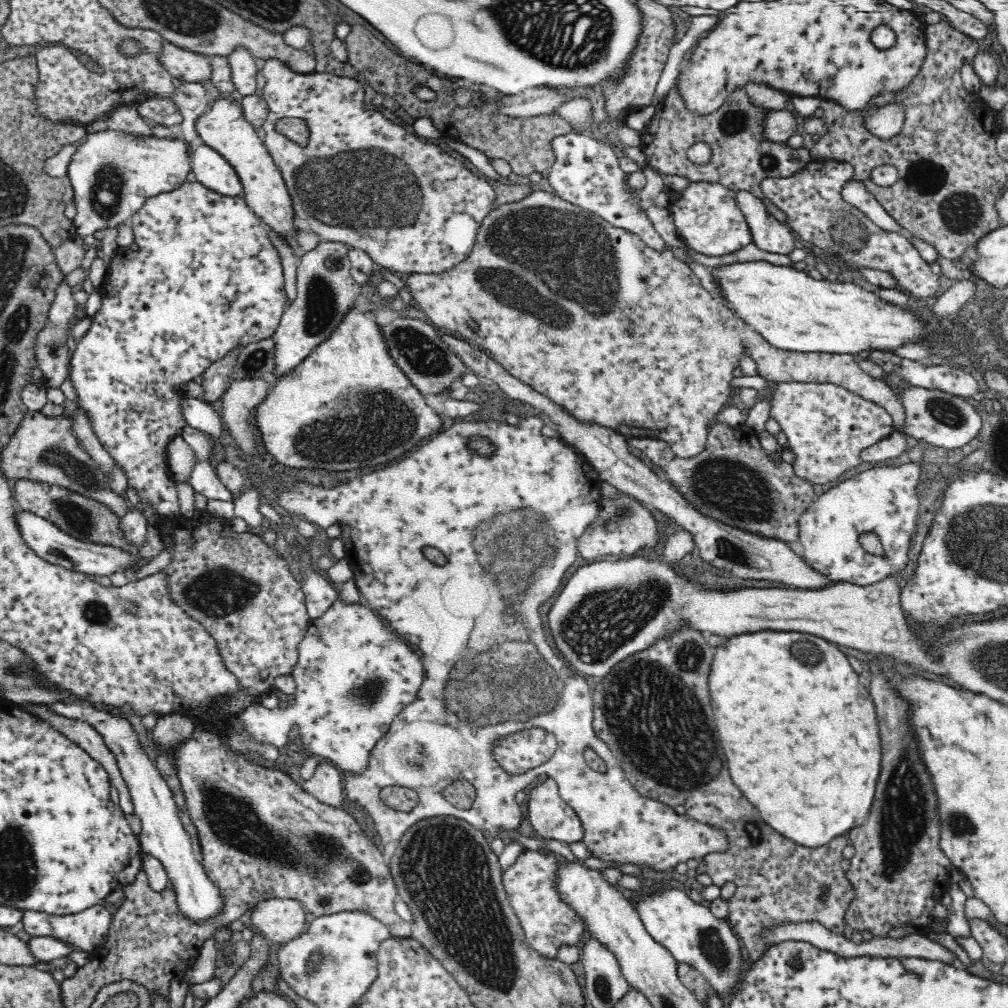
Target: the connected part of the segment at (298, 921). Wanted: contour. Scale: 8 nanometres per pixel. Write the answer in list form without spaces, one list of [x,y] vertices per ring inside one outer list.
[[[268,899],[251,909],[251,926],[270,943],[290,942],[306,926],[306,911],[297,900]]]

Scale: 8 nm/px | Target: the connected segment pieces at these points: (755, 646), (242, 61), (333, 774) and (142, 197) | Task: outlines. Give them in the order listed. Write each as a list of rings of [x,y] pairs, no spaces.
[[[772,630],[728,637],[724,644],[720,644],[716,648],[716,654],[714,654],[714,660],[710,666],[710,674],[708,674],[708,692],[710,692],[710,702],[712,702],[712,710],[714,710],[718,736],[724,746],[724,754],[728,758],[730,774],[732,774],[736,786],[760,810],[764,820],[774,830],[802,846],[818,848],[832,839],[844,835],[844,832],[852,830],[854,826],[860,826],[868,818],[868,812],[872,808],[872,800],[876,794],[876,782],[880,776],[880,762],[882,762],[878,722],[876,722],[874,704],[872,704],[870,696],[858,684],[858,674],[850,668],[846,656],[834,644],[830,644],[822,638],[816,638],[812,634],[772,632]]]
[[[243,46],[236,48],[232,54],[227,56],[227,61],[234,88],[242,96],[256,94],[255,78],[258,68],[256,68],[253,56],[248,52],[248,49]]]
[[[325,760],[316,768],[315,776],[301,786],[305,792],[316,797],[322,804],[332,807],[342,807],[344,803],[343,772]]]
[[[116,129],[86,133],[77,143],[67,174],[74,189],[73,200],[77,212],[72,219],[77,236],[83,240],[93,236],[96,230],[114,228],[117,224],[129,222],[147,198],[180,188],[187,181],[188,174],[193,172],[190,149],[190,143],[184,141],[182,136],[137,135]]]

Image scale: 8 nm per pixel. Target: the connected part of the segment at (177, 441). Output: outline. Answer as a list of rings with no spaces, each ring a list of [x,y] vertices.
[[[180,434],[169,443],[166,451],[168,472],[175,482],[188,481],[194,464],[194,449]]]

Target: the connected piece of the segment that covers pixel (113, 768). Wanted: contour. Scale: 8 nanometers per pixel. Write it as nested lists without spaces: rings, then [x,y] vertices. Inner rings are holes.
[[[25,703],[23,708],[32,713],[34,717],[49,722],[52,728],[62,733],[72,743],[80,746],[89,756],[92,756],[92,759],[98,760],[109,774],[111,787],[116,788],[120,794],[120,804],[124,814],[134,813],[133,800],[129,794],[129,787],[120,772],[116,754],[109,749],[100,732],[82,720],[52,716],[45,710],[44,704]]]

